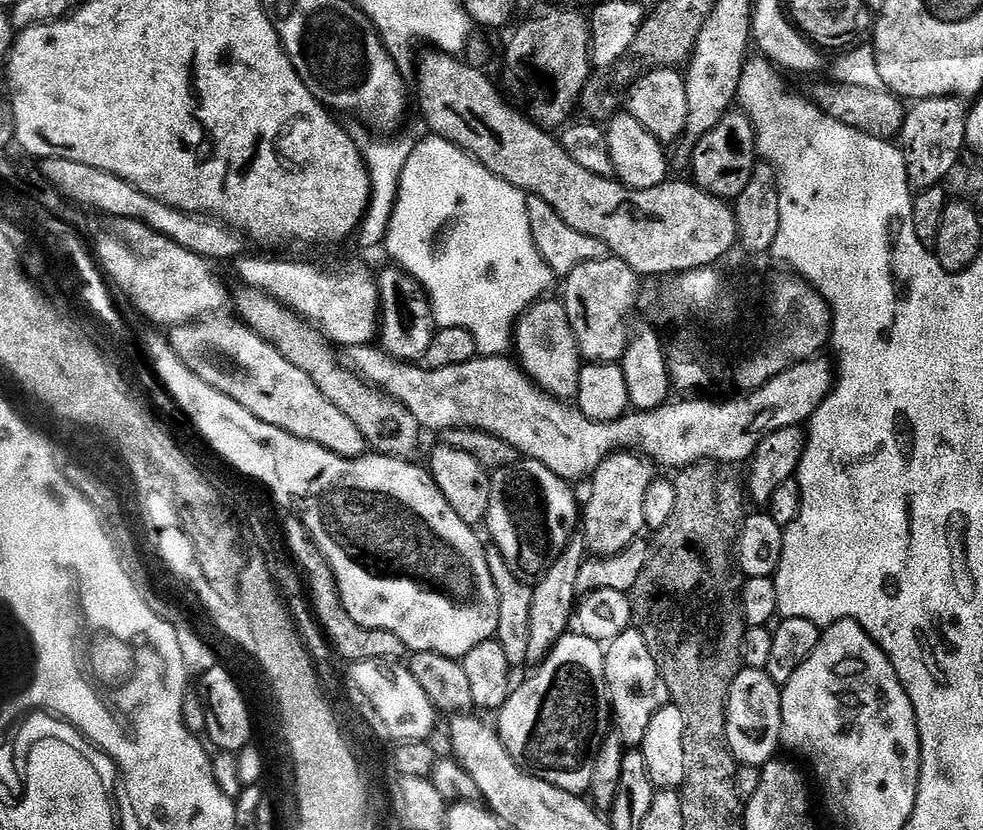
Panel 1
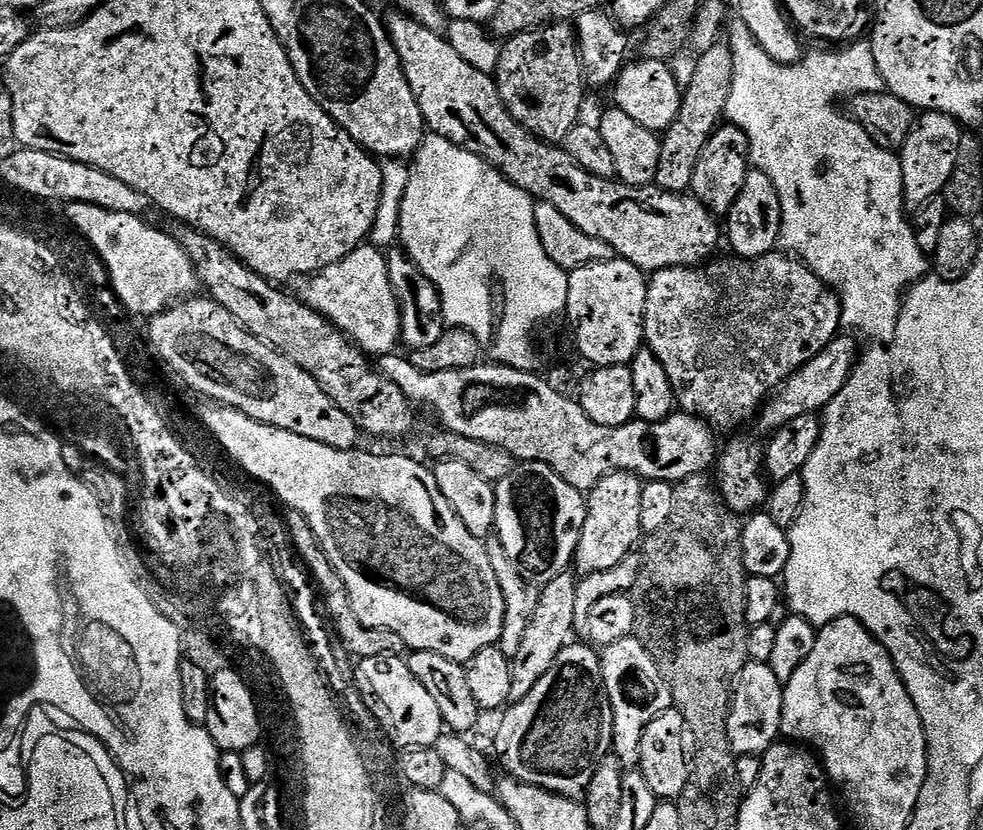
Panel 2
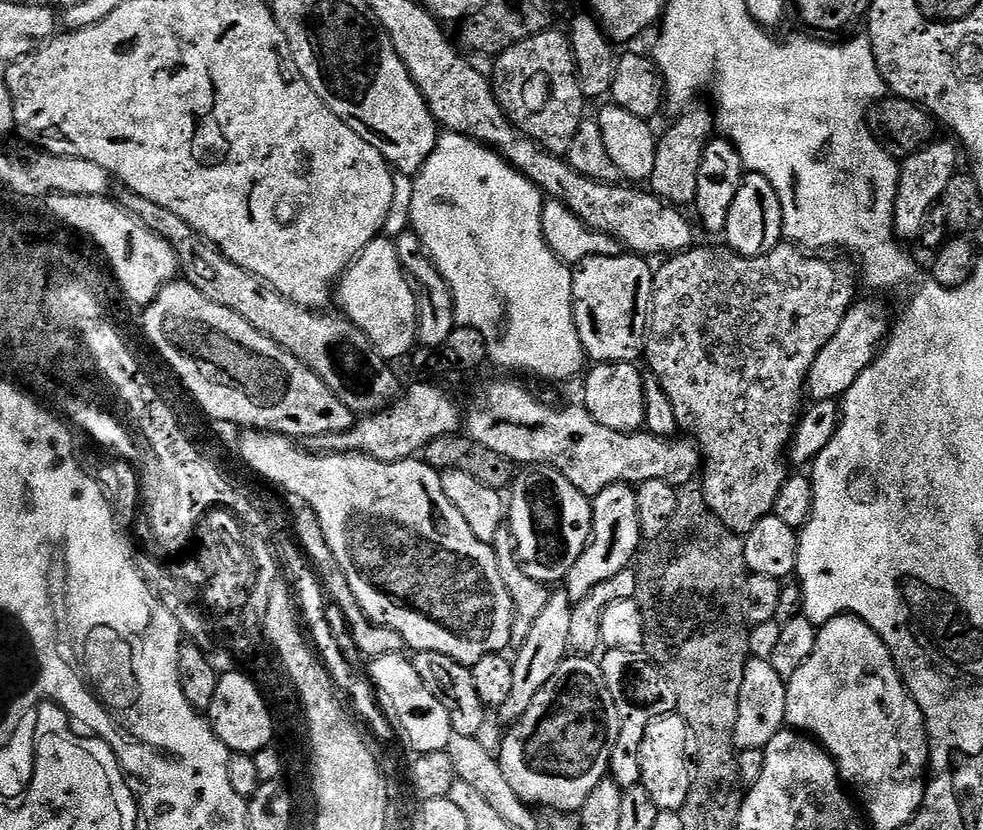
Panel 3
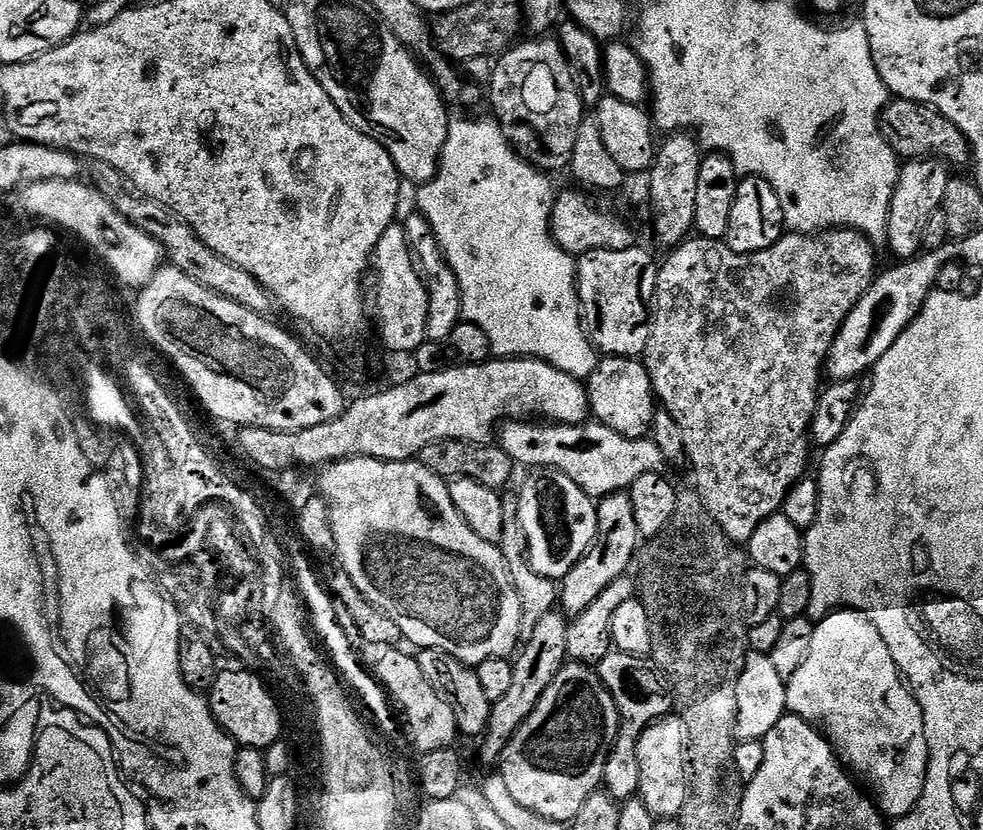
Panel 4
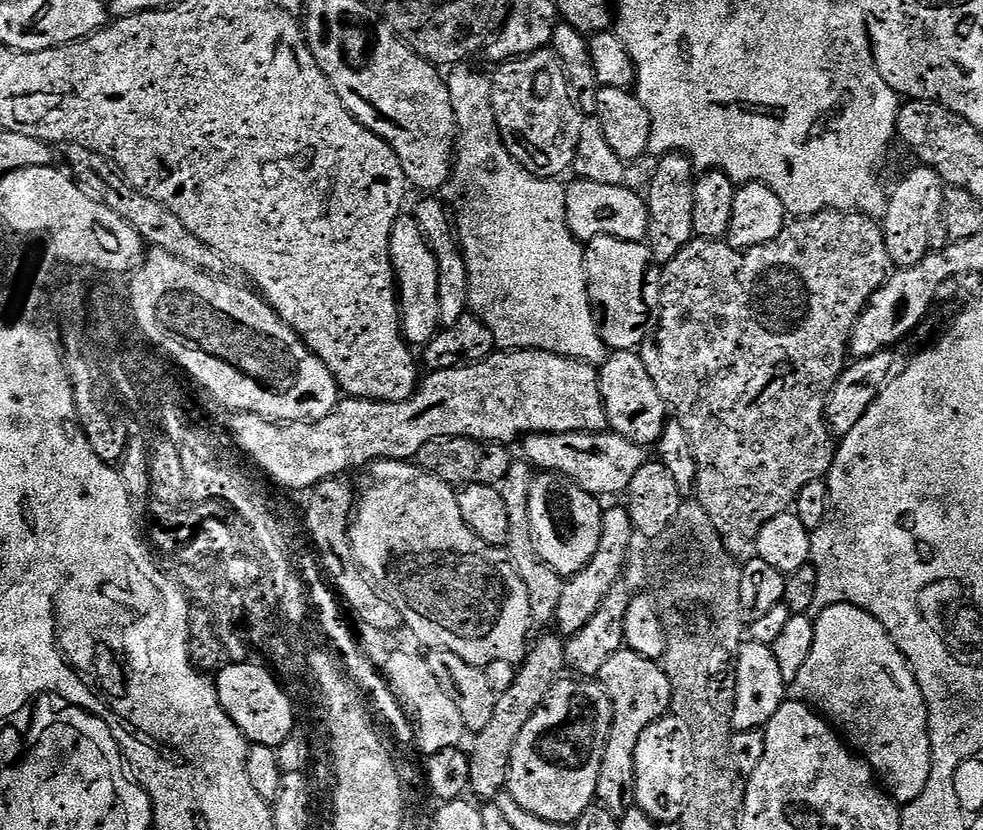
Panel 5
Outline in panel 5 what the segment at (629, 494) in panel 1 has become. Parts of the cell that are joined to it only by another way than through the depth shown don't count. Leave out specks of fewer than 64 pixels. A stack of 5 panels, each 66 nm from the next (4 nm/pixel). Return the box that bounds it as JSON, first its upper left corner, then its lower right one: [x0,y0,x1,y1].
[555,507,634,637]

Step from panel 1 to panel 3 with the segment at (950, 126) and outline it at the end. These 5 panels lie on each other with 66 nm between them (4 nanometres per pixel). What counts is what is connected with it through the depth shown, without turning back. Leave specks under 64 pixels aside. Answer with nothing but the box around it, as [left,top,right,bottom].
[894,139,958,241]

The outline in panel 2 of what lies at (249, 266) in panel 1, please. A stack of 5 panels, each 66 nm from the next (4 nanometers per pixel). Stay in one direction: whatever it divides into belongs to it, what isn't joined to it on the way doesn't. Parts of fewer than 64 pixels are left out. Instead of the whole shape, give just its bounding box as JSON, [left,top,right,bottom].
[298,242,401,358]

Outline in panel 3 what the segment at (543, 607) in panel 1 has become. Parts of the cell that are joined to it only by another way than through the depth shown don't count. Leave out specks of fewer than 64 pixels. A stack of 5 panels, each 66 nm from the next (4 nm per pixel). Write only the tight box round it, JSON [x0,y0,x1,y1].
[498,591,574,726]

